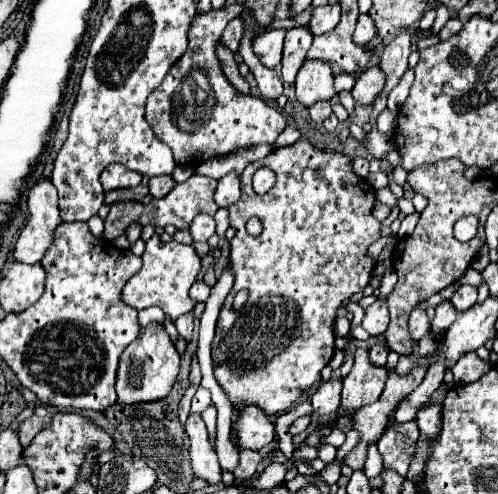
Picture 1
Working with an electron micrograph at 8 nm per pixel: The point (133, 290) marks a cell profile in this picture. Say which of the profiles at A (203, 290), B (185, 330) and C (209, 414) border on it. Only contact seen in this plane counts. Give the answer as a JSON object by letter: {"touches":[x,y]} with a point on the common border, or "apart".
{"A":{"touches":[189,294]},"B":{"touches":[182,315]},"C":"apart"}

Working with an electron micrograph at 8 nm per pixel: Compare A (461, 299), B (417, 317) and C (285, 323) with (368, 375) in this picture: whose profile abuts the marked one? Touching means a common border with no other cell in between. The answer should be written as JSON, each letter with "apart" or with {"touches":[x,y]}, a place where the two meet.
{"A":"apart","B":"apart","C":"apart"}

